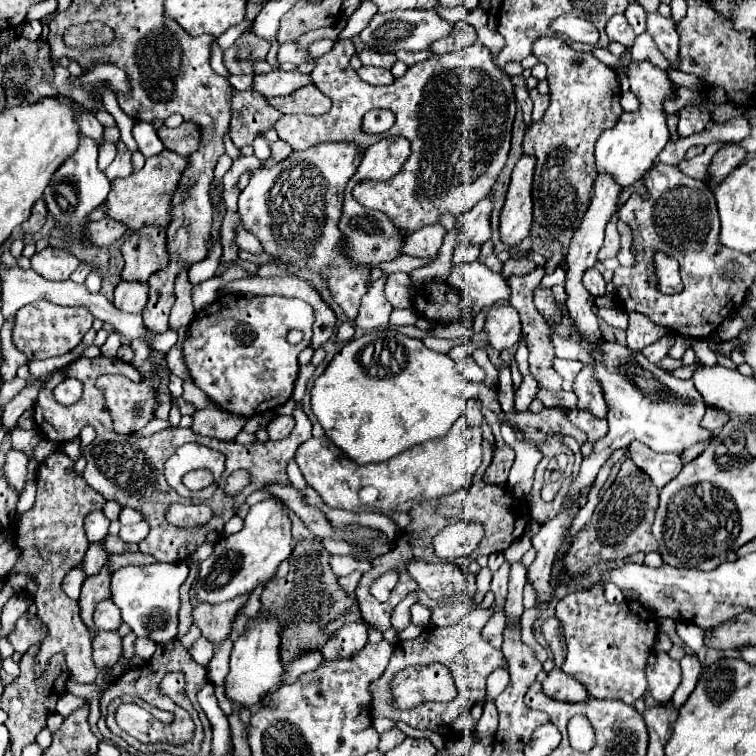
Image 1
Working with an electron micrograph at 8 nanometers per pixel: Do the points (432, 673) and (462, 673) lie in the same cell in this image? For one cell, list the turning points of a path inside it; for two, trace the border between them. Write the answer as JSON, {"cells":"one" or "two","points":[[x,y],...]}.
{"cells":"two","points":[[450,701],[456,696],[456,686],[455,681],[452,679],[452,674],[448,671],[447,667],[444,667],[444,664],[432,663],[406,668]]}

